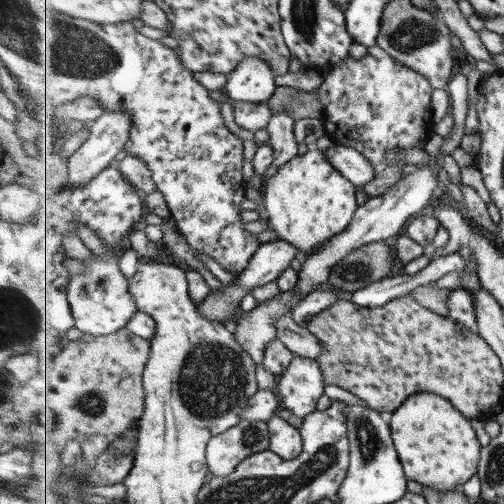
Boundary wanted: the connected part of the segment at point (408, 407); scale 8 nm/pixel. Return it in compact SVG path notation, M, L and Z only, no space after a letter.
M427 391L411 395L390 418L394 445L407 478L421 485L448 492L461 489L473 474L478 474L482 447L481 442L477 440L477 432L469 420L470 418L455 407L447 397Z

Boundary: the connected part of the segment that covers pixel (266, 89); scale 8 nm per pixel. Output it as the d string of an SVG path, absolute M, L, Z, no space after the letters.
M257 55L245 57L229 75L224 96L230 103L237 101L263 103L268 101L278 88L275 82L276 74L271 69L269 61Z

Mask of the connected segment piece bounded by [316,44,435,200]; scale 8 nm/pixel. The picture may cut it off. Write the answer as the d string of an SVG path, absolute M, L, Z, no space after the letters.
M378 44L367 48L367 54L361 59L347 57L329 67L316 93L325 105L324 124L329 138L336 145L362 152L375 167L373 182L357 186L362 200L385 193L407 175L401 171L405 164L389 164L389 150L397 149L403 153L413 147L424 149L425 141L433 134L434 88L431 81Z

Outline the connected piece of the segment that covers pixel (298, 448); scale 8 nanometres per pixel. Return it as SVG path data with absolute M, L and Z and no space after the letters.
M273 415L268 420L270 428L270 449L287 460L297 459L303 451L304 440L300 428Z

